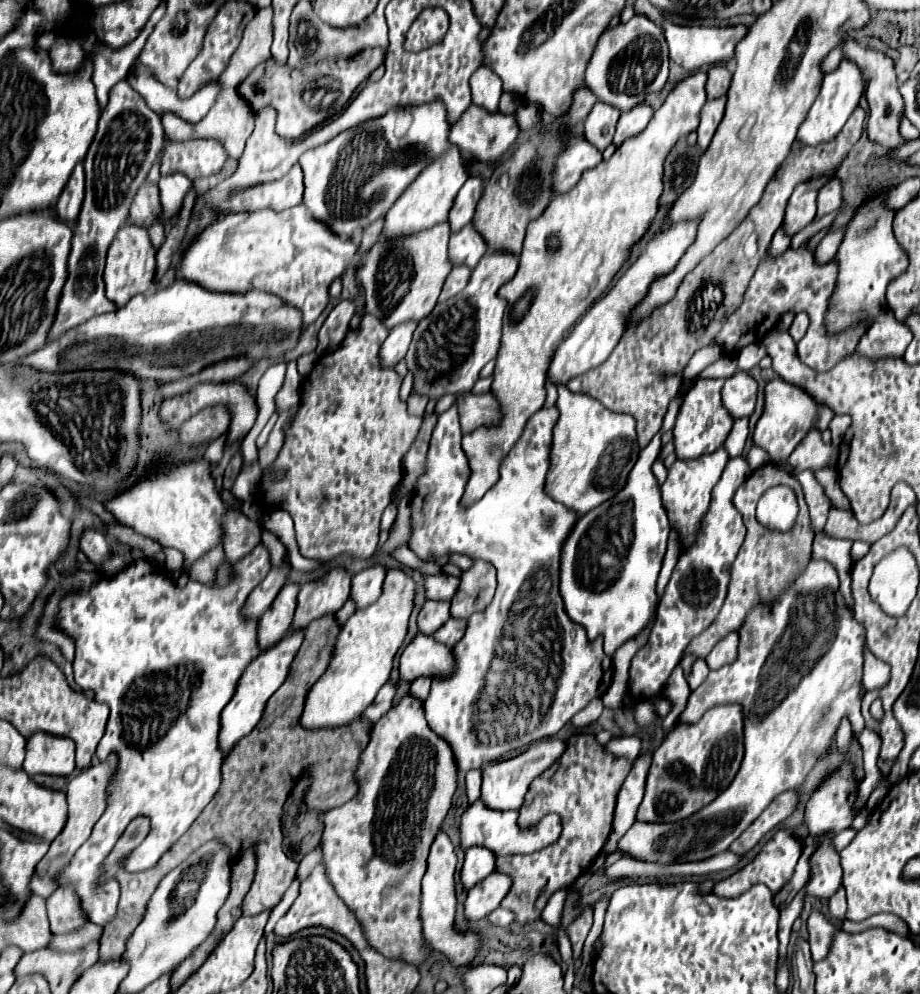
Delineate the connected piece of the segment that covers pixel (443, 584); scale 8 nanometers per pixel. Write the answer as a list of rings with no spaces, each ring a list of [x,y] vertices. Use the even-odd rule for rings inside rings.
[[[425,575],[425,589],[427,599],[435,601],[451,601],[451,597],[457,593],[459,579],[451,575]]]

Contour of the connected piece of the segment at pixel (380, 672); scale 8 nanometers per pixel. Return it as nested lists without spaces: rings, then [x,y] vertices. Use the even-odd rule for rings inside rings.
[[[389,569],[383,593],[373,605],[353,613],[341,629],[335,653],[325,675],[311,687],[301,723],[305,727],[339,727],[353,721],[373,703],[379,689],[389,681],[393,659],[407,635],[407,623],[415,605],[415,581],[401,569]]]

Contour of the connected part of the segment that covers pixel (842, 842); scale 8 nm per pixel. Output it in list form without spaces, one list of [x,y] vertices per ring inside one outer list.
[[[845,829],[845,831],[837,833],[837,835],[835,835],[835,839],[831,841],[833,849],[835,849],[835,851],[841,851],[845,845],[849,845],[849,843],[851,843],[851,839],[855,837],[855,833],[857,833],[857,831],[853,831],[853,829]]]

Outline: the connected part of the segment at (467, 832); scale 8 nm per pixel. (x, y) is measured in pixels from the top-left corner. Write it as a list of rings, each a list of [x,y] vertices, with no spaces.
[[[475,801],[469,805],[461,817],[461,843],[463,849],[469,849],[473,845],[481,845],[491,849],[495,855],[527,855],[545,849],[547,845],[555,843],[561,835],[561,819],[557,813],[551,813],[543,817],[539,823],[535,823],[529,829],[521,829],[517,825],[517,811],[489,811],[481,801]]]

